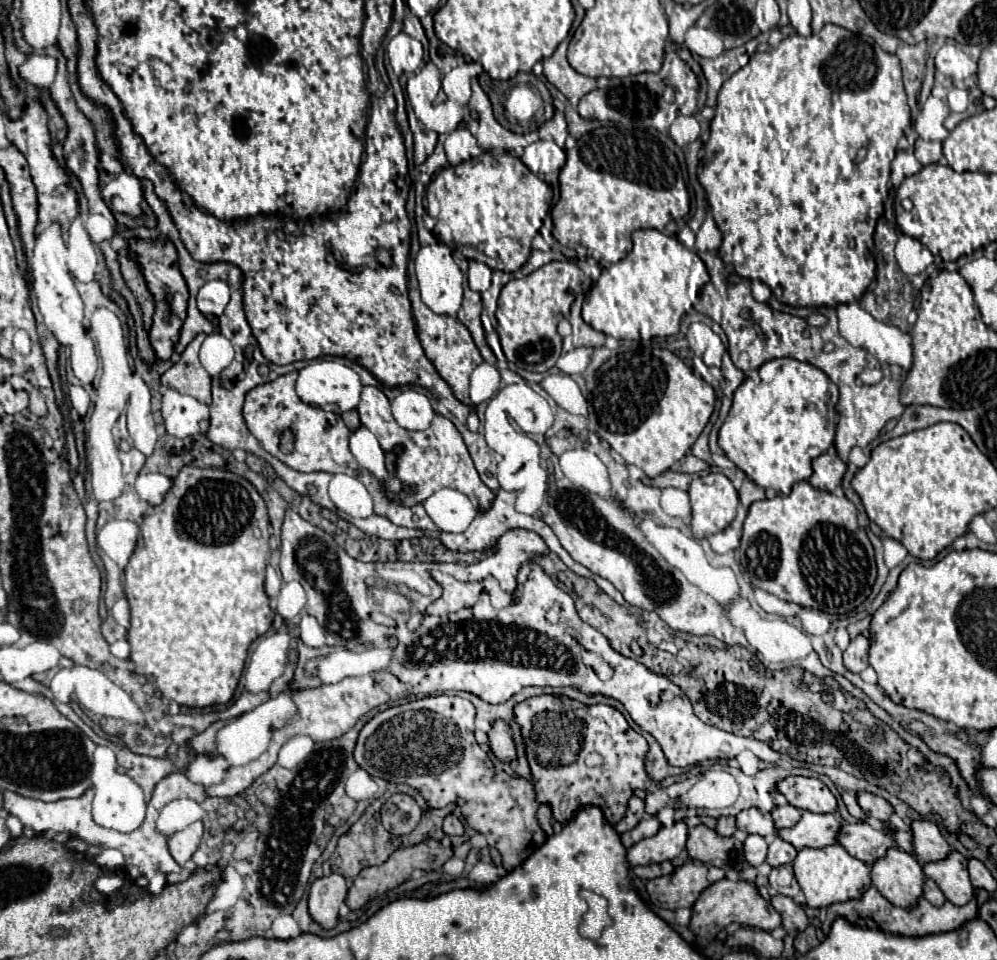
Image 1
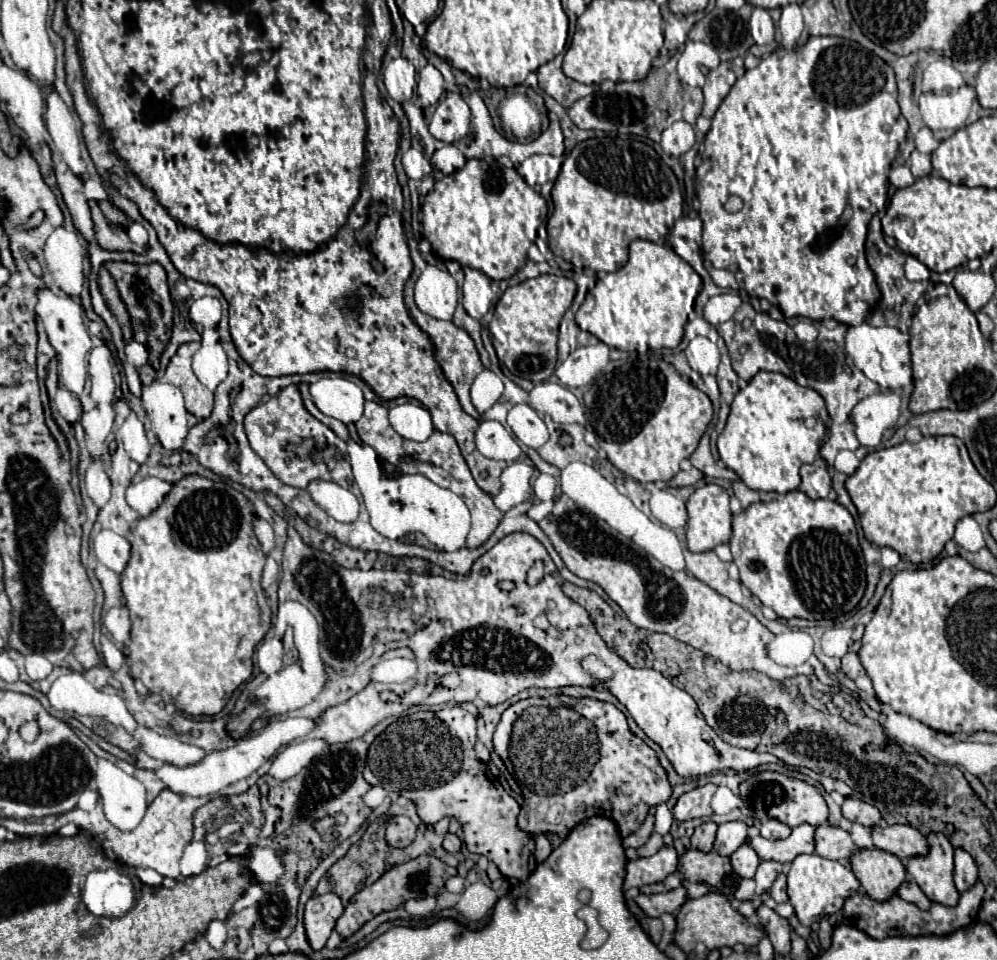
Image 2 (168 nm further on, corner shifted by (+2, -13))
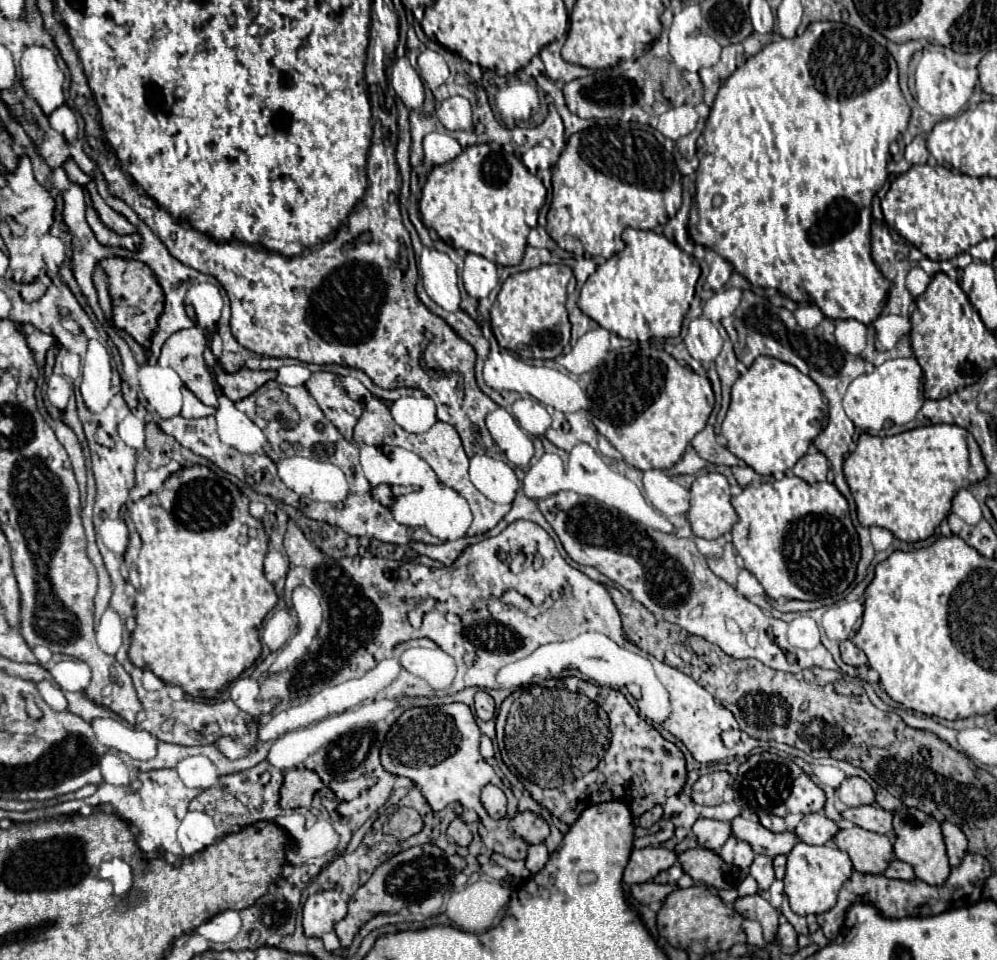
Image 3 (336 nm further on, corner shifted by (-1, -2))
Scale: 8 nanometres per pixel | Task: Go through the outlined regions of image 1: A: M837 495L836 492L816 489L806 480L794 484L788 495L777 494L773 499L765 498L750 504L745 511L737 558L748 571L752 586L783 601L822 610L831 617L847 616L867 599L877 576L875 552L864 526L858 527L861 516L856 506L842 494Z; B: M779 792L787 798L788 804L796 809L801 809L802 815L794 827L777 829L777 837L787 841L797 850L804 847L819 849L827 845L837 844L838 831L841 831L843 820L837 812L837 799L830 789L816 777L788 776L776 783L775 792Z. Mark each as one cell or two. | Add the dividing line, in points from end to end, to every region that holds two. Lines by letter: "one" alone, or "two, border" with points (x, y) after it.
A: one
B: two, border (802, 811), (811, 810), (813, 812), (835, 813)

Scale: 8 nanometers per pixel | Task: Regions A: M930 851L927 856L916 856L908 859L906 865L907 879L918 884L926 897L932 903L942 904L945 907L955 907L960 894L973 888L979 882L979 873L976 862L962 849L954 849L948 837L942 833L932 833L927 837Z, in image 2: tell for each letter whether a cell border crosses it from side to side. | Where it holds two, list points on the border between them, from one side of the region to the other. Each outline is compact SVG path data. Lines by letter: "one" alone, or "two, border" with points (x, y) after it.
A: two, border (955, 849), (953, 851), (953, 882), (955, 887), (961, 892)

